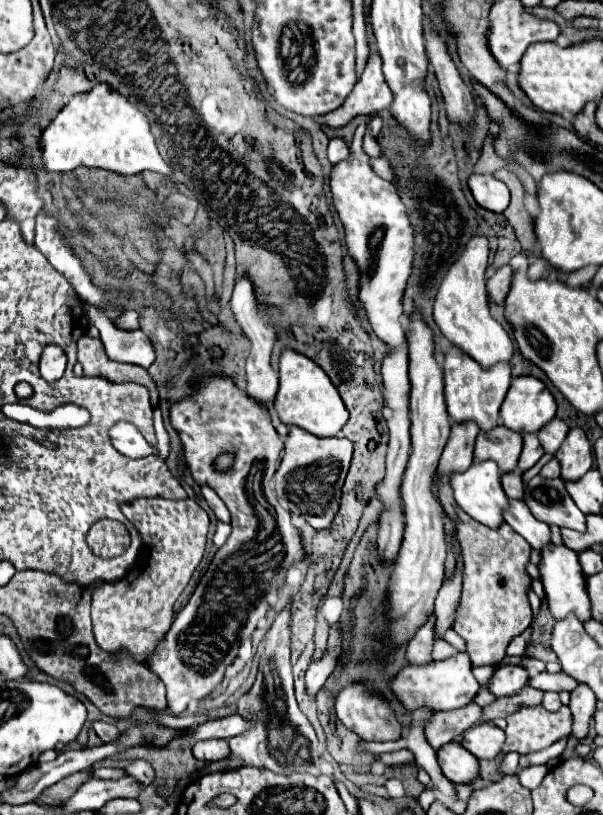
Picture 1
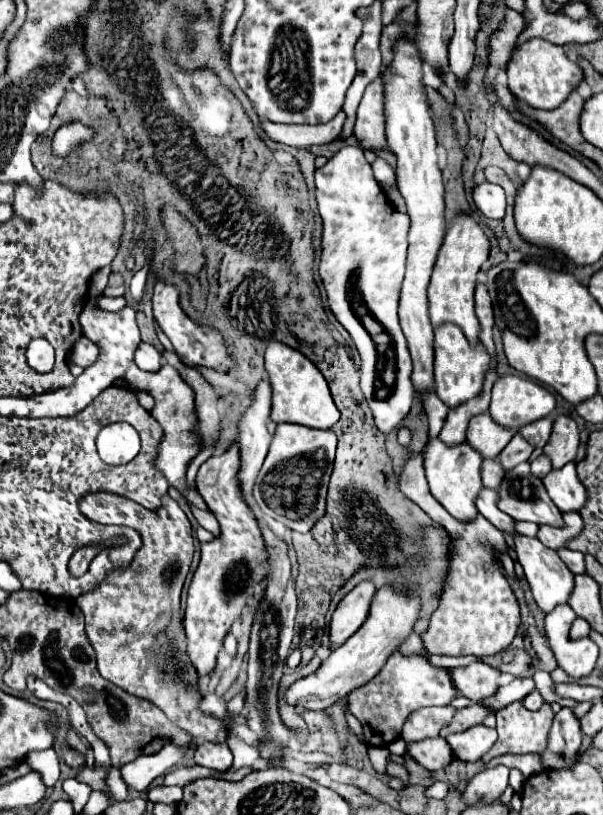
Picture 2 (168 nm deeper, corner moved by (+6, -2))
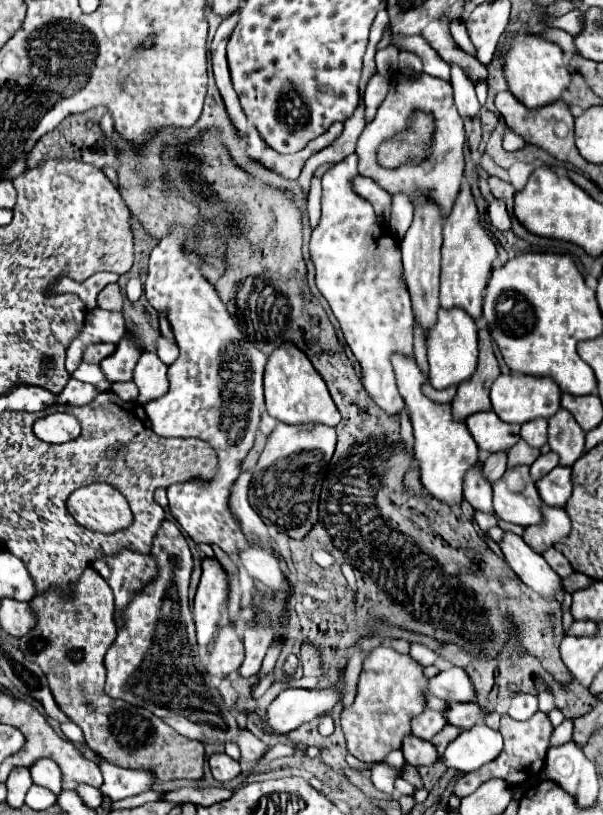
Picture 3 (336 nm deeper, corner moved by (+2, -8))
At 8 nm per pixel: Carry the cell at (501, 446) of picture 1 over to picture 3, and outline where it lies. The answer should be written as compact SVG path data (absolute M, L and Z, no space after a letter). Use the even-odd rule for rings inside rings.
M477 412L469 418L465 418L465 424L475 438L477 446L483 452L499 452L509 450L513 444L517 444L519 436L519 424L507 424L503 422L495 412Z

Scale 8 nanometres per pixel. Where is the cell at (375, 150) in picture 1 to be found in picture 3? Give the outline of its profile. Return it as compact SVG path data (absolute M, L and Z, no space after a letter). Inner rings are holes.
M395 194L393 212L391 212L391 220L389 220L391 234L397 236L397 240L401 240L405 236L405 232L409 230L411 220L413 220L413 206L411 206L409 198L405 194Z

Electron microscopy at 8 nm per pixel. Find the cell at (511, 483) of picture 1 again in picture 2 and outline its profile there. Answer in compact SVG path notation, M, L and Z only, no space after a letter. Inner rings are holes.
M483 460L481 478L483 478L483 486L485 486L485 488L497 490L497 488L501 486L503 478L505 478L505 470L503 470L503 466L501 466L497 460L493 460L493 462Z

